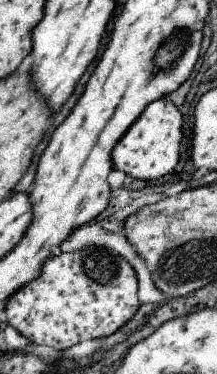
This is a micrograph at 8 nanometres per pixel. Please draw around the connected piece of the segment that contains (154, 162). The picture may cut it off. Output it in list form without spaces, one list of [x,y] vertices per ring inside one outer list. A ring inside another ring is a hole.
[[[169,99],[153,101],[145,113],[141,113],[141,121],[125,133],[125,141],[117,145],[117,153],[113,153],[113,169],[127,173],[133,179],[159,179],[165,173],[171,173],[179,161],[179,145],[181,145],[181,115],[171,105]]]

